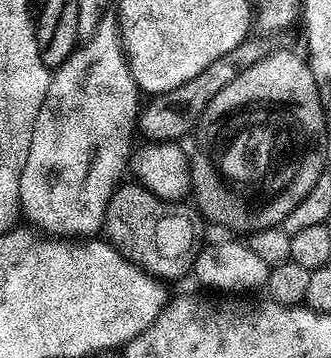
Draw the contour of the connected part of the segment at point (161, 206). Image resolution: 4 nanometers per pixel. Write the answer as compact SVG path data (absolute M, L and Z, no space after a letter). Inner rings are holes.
M138 181L127 182L120 182L107 202L105 235L111 246L116 247L130 263L136 263L140 269L160 281L179 279L185 273L187 275L201 248L200 220L191 216L190 206L183 207L187 205L157 197Z

